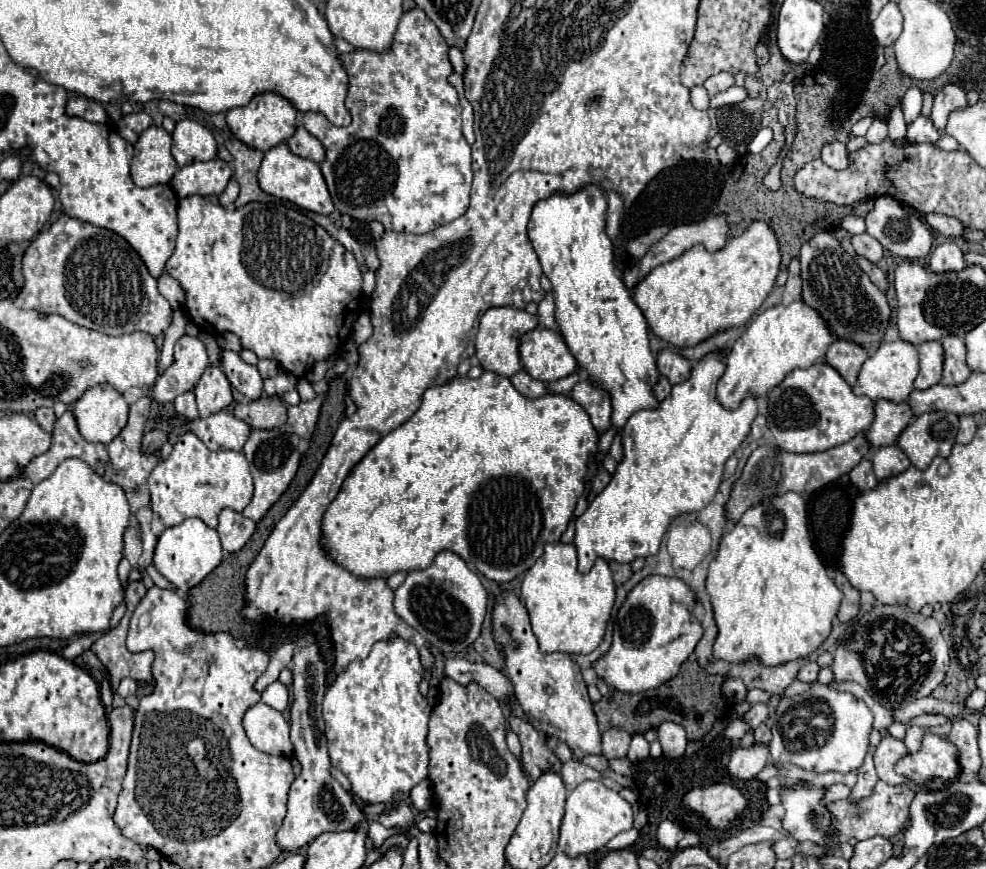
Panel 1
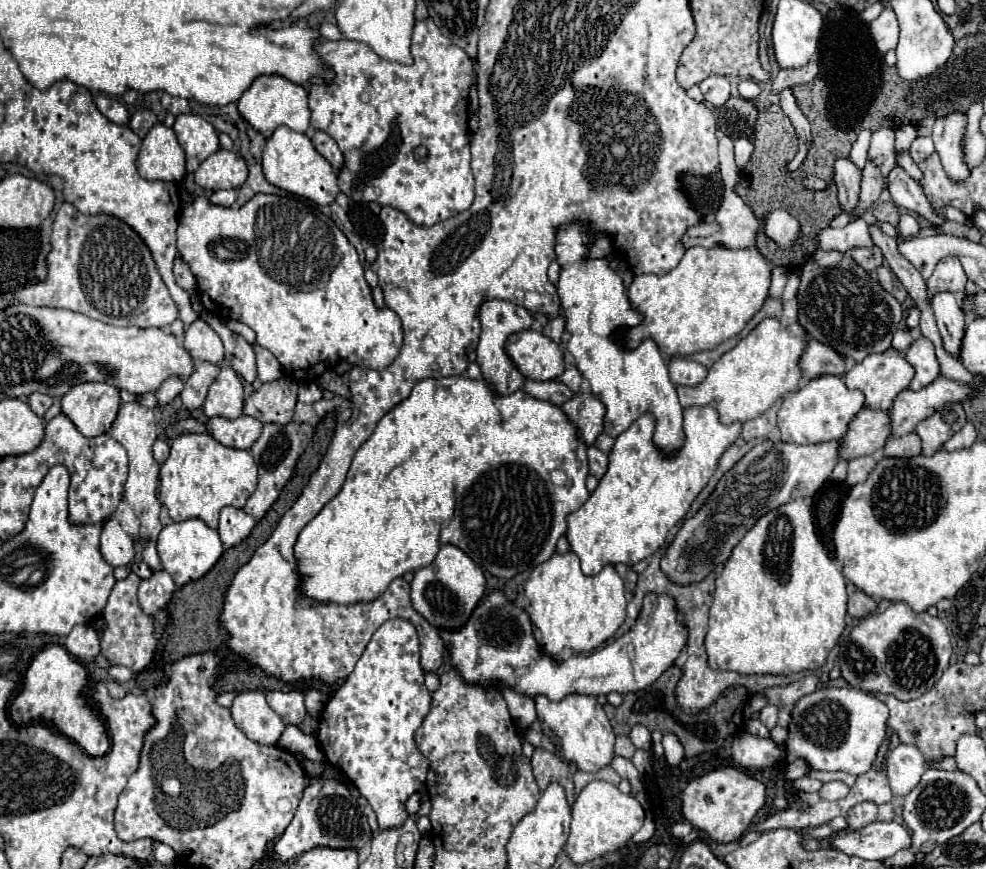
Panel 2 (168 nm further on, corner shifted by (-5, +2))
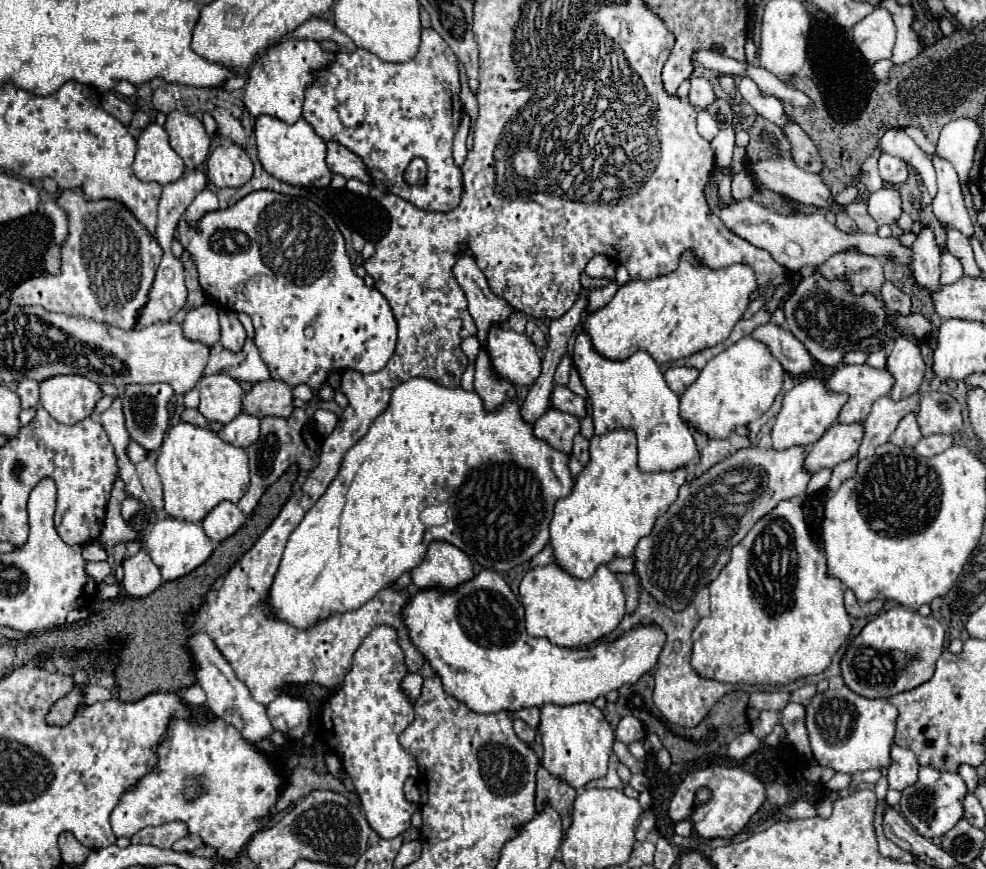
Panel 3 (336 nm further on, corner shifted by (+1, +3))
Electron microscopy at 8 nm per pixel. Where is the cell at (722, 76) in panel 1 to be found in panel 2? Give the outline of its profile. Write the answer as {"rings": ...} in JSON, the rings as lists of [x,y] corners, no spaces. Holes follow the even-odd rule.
{"rings":[[[708,76],[698,86],[704,94],[704,100],[712,106],[722,106],[730,98],[730,82],[726,76]]]}

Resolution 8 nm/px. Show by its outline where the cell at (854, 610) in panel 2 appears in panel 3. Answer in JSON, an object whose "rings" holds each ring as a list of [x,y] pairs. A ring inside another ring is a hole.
{"rings":[[[846,589],[846,593],[844,593],[844,601],[846,601],[846,611],[852,617],[872,617],[882,609],[880,599],[872,599],[872,601],[864,603],[864,601],[858,601],[850,589]]]}

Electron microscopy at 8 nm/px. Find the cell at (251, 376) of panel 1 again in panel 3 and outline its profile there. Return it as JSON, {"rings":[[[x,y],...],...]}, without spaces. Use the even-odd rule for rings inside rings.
{"rings":[[[220,311],[220,327],[222,327],[222,335],[220,335],[222,347],[228,351],[240,351],[240,347],[244,347],[246,331],[240,325],[240,321],[236,319],[236,313]]]}

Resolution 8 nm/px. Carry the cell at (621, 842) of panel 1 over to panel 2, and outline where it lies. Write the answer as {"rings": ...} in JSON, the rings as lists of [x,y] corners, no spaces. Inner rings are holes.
{"rings":[[[646,818],[644,826],[642,826],[634,836],[632,836],[632,842],[646,842],[646,840],[650,840],[652,834],[654,834],[654,830],[656,830],[654,820],[652,820],[652,818]]]}

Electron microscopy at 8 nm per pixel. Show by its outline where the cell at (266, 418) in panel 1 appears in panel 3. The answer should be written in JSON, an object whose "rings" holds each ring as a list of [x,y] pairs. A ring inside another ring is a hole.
{"rings":[[[278,379],[256,383],[250,393],[244,395],[242,411],[258,419],[264,417],[290,417],[294,409],[292,389]]]}

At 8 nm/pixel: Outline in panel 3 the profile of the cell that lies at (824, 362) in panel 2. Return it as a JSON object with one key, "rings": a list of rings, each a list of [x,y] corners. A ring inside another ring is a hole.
{"rings":[[[766,323],[758,327],[752,333],[752,337],[766,343],[772,355],[782,363],[782,367],[790,375],[802,375],[812,369],[812,363],[814,363],[812,355],[808,355],[808,349],[804,347],[804,343],[800,343],[790,331],[774,323]]]}

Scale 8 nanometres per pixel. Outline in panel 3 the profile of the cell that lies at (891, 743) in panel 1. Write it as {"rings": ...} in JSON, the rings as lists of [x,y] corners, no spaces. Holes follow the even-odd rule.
{"rings":[[[894,745],[890,751],[892,763],[888,767],[888,787],[896,791],[904,791],[906,787],[914,785],[918,781],[918,761],[916,755],[906,749]]]}

